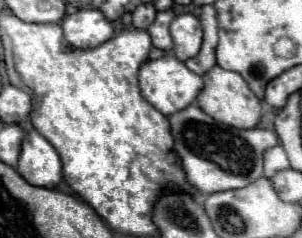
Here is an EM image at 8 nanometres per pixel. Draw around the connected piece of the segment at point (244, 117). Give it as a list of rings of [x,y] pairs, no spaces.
[[[214,65],[208,73],[204,73],[204,89],[198,95],[198,105],[204,113],[212,115],[218,123],[224,123],[228,127],[236,129],[256,129],[262,121],[262,101],[254,95],[254,91],[244,83],[242,75],[236,75],[236,71],[226,71],[218,65]]]

